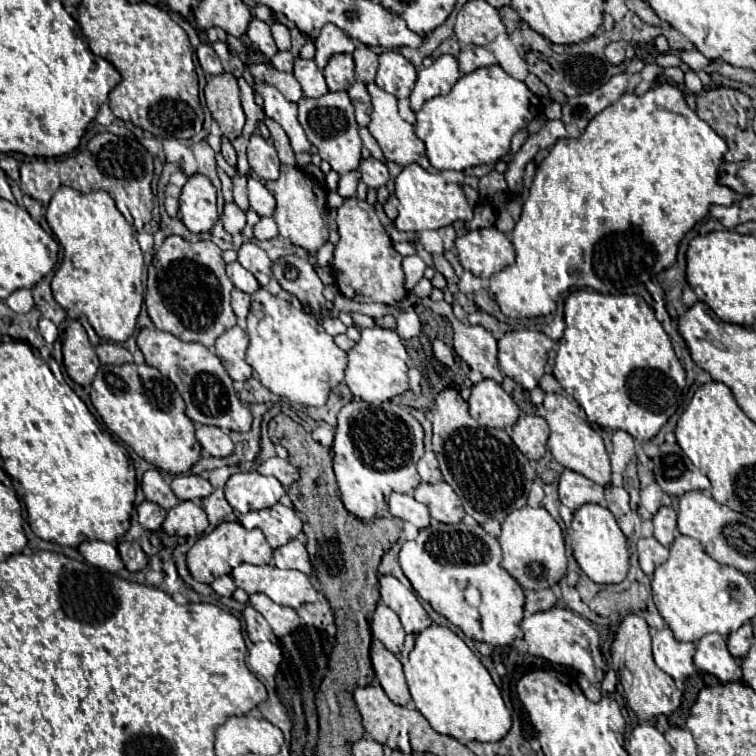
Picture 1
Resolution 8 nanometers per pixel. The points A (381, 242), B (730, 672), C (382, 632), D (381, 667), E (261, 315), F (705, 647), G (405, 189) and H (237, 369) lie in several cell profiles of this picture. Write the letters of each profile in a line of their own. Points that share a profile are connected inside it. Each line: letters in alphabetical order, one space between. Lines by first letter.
A
B F
C
D
E
G
H

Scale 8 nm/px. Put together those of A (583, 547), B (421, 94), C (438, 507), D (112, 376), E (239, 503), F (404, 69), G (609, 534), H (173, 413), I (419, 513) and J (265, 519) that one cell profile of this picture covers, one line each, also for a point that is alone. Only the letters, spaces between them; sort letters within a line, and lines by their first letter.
A G
B
C
D H
E
F
I
J

